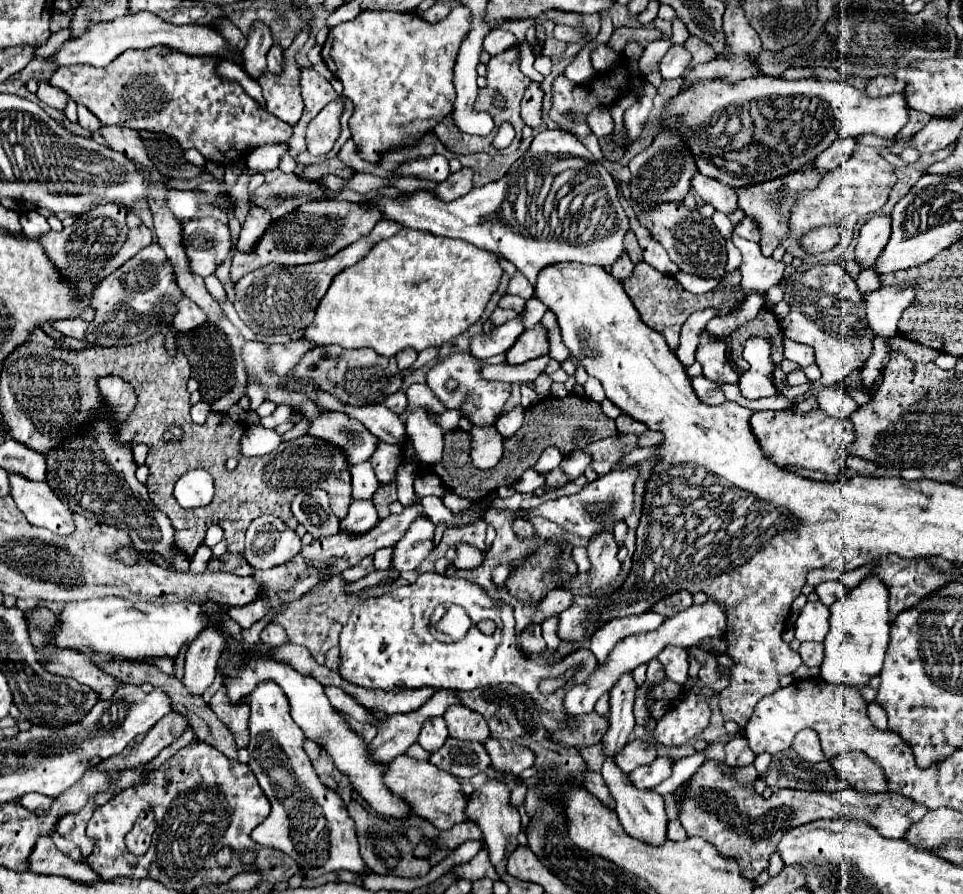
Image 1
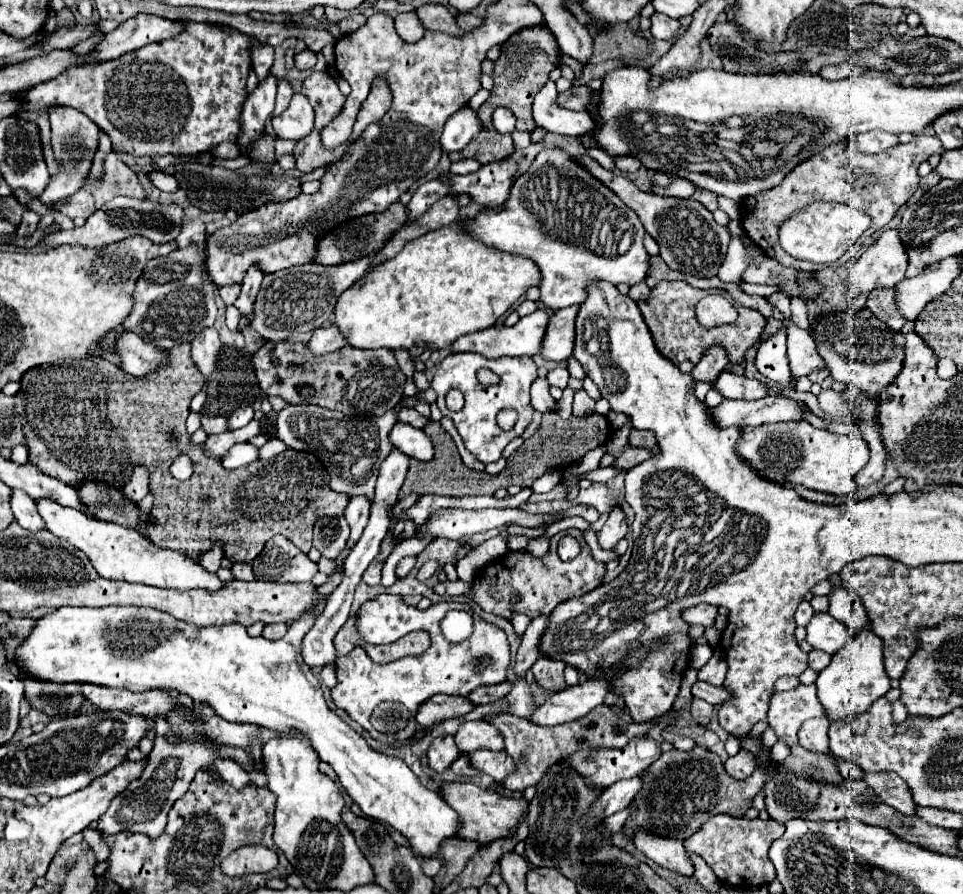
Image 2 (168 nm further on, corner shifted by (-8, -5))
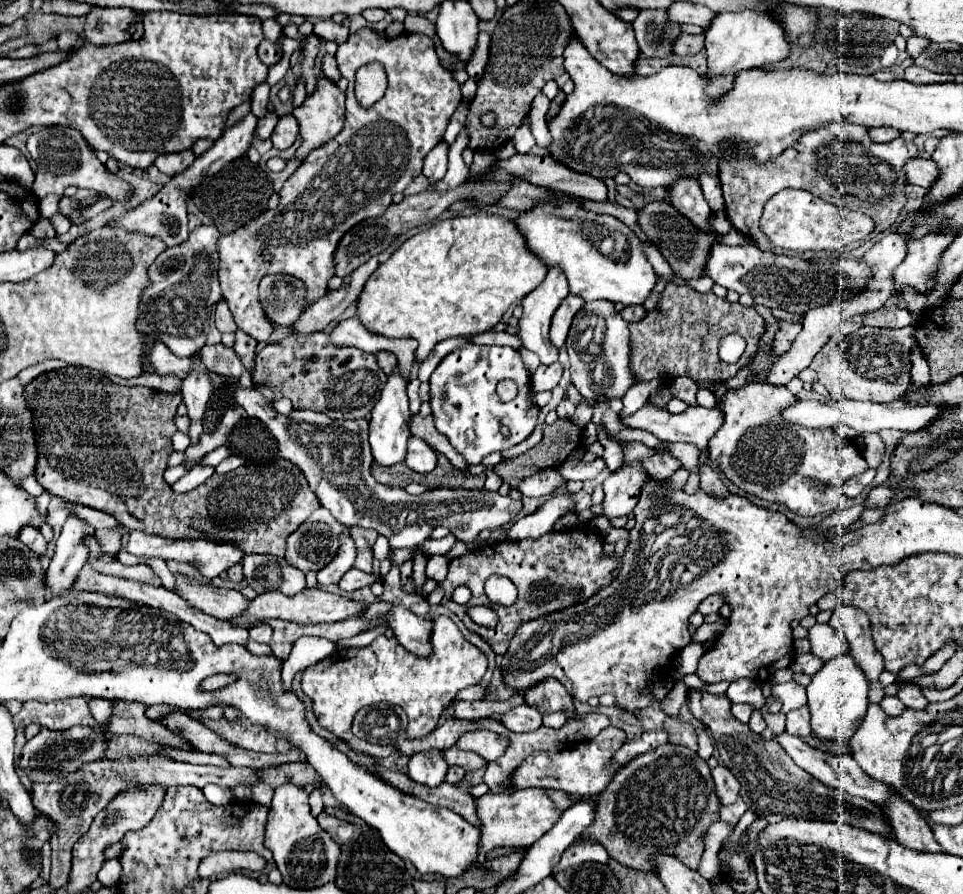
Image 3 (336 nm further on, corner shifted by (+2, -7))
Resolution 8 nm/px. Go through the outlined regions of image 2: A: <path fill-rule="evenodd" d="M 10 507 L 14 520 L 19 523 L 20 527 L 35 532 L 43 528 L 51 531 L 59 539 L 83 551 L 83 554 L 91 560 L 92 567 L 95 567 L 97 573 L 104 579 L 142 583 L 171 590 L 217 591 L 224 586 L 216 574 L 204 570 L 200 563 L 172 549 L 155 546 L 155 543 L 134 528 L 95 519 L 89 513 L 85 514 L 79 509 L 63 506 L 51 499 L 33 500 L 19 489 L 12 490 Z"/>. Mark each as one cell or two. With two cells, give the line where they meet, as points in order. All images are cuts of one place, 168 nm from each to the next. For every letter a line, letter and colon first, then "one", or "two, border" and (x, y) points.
A: two, border (35, 500), (34, 505), (42, 518), (44, 527)

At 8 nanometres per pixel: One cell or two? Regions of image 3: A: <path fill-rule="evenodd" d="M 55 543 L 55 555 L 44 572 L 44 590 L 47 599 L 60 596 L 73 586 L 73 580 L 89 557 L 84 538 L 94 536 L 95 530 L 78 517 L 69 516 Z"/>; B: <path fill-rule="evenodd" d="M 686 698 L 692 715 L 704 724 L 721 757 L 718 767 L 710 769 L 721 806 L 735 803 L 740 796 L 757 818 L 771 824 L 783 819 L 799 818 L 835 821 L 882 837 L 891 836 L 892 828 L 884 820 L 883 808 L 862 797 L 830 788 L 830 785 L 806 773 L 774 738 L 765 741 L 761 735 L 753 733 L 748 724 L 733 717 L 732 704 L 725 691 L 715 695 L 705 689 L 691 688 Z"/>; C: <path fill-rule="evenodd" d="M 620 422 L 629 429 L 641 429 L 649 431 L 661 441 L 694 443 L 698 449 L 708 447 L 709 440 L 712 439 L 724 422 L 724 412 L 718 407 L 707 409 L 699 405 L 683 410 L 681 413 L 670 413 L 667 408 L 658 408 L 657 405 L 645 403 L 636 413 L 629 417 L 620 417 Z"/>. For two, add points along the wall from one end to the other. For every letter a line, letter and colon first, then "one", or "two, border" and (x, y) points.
A: one
B: two, border (721, 763), (739, 783), (738, 793), (740, 795)
C: one

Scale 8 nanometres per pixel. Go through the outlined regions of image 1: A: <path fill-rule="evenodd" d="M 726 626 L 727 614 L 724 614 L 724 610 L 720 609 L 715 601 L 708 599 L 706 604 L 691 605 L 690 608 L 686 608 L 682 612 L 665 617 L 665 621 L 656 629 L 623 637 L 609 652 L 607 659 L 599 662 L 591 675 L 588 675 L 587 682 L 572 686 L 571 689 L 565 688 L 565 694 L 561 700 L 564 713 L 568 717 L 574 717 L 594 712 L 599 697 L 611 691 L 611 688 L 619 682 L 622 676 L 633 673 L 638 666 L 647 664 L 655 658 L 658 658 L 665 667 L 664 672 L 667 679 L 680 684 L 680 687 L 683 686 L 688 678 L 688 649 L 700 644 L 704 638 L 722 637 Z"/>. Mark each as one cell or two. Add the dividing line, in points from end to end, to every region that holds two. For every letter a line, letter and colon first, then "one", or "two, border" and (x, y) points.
A: two, border (687, 649), (669, 644), (658, 654), (658, 657)

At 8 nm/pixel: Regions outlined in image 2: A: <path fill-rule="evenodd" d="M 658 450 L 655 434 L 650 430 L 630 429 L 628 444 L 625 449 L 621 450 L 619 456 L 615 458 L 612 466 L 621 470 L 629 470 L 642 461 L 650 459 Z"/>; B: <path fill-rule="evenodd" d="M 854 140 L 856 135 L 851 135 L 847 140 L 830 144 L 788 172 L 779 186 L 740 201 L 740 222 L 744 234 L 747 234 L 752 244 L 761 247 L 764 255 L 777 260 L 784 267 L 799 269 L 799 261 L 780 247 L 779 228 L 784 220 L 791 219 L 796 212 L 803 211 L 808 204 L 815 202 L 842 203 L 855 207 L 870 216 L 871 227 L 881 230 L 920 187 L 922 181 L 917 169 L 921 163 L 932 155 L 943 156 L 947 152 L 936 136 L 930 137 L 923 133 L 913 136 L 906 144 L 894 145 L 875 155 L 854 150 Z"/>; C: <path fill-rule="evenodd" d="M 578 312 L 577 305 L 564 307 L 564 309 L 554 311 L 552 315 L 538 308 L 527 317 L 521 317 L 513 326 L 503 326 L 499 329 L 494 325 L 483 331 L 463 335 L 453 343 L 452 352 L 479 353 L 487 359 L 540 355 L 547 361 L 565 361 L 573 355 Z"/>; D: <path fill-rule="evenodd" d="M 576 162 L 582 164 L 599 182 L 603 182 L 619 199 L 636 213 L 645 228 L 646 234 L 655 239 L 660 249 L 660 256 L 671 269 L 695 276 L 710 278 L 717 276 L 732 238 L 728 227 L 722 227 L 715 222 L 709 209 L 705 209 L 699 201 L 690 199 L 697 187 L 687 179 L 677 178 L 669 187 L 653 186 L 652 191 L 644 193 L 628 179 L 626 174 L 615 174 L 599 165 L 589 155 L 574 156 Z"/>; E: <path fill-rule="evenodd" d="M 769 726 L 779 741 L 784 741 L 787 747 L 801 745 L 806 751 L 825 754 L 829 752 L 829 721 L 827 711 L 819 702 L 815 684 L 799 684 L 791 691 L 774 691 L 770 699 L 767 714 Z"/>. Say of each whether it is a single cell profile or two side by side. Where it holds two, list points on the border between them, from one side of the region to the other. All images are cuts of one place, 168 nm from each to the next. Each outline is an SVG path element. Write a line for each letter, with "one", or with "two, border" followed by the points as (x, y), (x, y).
A: two, border (628, 444), (632, 446), (645, 446), (654, 451)
B: one
C: two, border (550, 315), (540, 342), (538, 354)
D: two, border (651, 191), (661, 195), (689, 198)
E: two, border (827, 718), (822, 716), (807, 719), (798, 729), (797, 743)

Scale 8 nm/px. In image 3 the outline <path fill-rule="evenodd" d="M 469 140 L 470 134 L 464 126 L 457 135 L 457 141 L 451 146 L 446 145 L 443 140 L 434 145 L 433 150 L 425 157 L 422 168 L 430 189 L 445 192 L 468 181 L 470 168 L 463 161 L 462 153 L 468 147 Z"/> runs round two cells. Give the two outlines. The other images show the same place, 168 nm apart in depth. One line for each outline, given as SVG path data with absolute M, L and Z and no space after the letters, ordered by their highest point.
M464 126L457 135L457 141L449 146L448 168L445 172L445 178L438 181L435 186L438 192L455 189L470 178L470 168L462 157L463 150L468 147L469 140L470 134Z
M442 140L434 145L433 150L424 159L422 174L427 177L430 189L435 189L436 183L445 178L448 168L448 151L449 146Z

